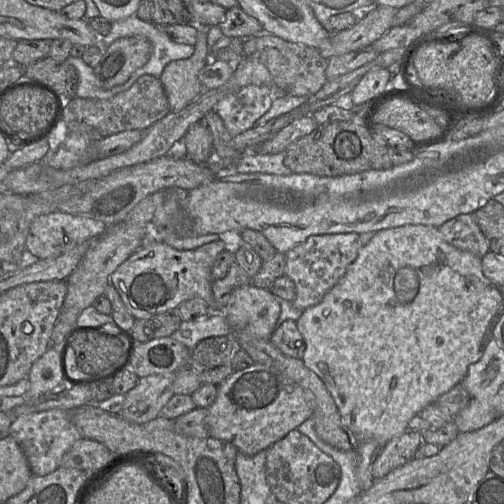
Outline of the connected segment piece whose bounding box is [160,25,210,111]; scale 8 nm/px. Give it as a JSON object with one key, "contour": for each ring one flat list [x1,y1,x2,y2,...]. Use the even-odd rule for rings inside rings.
{"contour":[[195,25,198,28,194,53,186,59,169,62,161,76,170,110,179,111,197,98,203,89,200,72,210,59,207,45,207,25]]}

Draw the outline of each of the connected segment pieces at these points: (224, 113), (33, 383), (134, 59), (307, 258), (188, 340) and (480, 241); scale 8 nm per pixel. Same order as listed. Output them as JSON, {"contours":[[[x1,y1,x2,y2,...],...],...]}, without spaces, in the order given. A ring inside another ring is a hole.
{"contours":[[[247,85,222,98,214,107,226,129,238,135,252,127,272,105,270,85]],[[48,348,31,366,28,374,29,389,27,397,38,397,48,393,64,383,63,372,63,350,60,351]],[[135,35,116,39,102,53,94,73,98,85,103,89,110,89,125,83,131,75,145,65,152,54,152,44,144,36]],[[356,232,311,235,287,254,285,274,296,285,296,298,291,301,298,310,317,305,346,274,363,247,361,236]],[[222,309,193,320,182,321,178,330,170,336,192,351,204,339,229,334,231,328]],[[474,213,458,215,438,229,447,243,460,250,481,258,490,251,488,241,475,221]]]}

